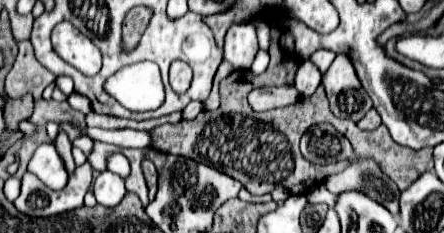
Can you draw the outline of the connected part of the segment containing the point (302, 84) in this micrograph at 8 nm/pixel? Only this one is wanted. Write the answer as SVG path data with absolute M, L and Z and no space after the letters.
M301 61L295 77L295 89L301 93L301 97L311 97L321 83L321 73L311 61Z

